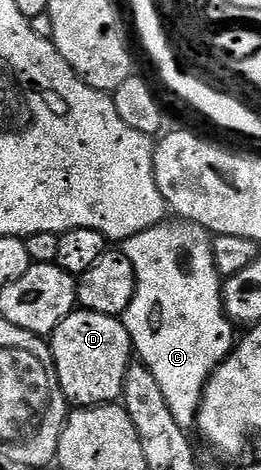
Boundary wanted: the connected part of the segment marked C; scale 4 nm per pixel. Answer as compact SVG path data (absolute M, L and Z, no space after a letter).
M169 218L160 224L143 230L139 234L135 234L131 239L124 241L123 250L127 254L127 258L131 258L131 266L135 266L135 278L137 279L135 298L123 317L125 329L133 343L133 351L136 359L144 364L145 369L155 378L155 382L159 382L159 390L163 390L163 398L167 398L167 406L171 410L171 415L174 416L175 422L179 422L179 426L183 429L192 429L197 423L197 410L201 406L201 395L205 393L205 383L207 383L209 377L213 375L213 371L229 357L235 343L235 335L233 336L235 325L233 321L226 316L225 303L221 301L223 277L218 274L217 267L215 266L215 258L213 257L213 236L206 228L198 224L192 224L189 220Z

